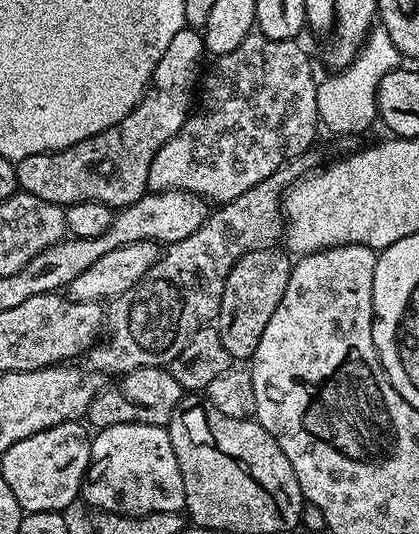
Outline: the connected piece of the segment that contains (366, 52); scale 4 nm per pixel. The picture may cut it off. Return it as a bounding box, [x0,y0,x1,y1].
[316,24,400,134]

